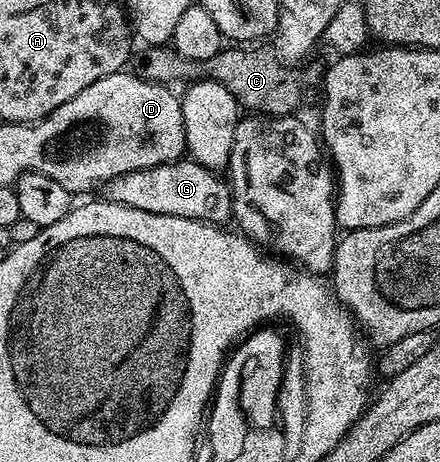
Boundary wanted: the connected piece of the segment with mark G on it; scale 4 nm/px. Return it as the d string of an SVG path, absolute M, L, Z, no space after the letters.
M181 158L171 164L159 164L146 170L122 174L103 185L102 196L110 204L125 204L134 210L146 210L150 214L206 220L217 226L233 219L229 181L219 171L212 171L191 158Z

